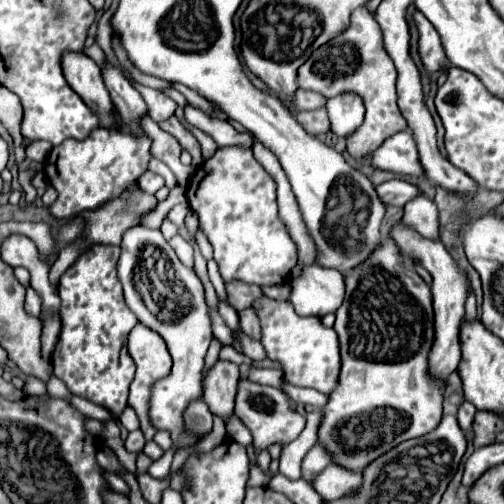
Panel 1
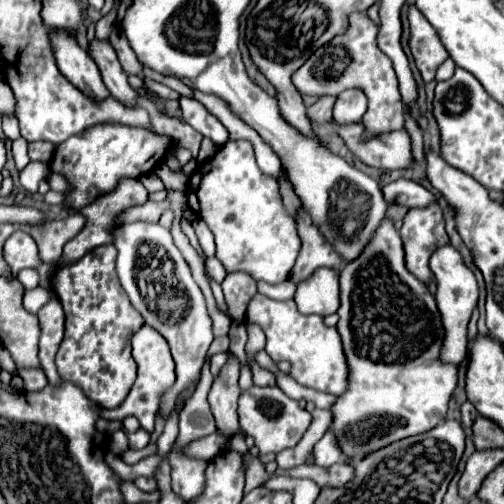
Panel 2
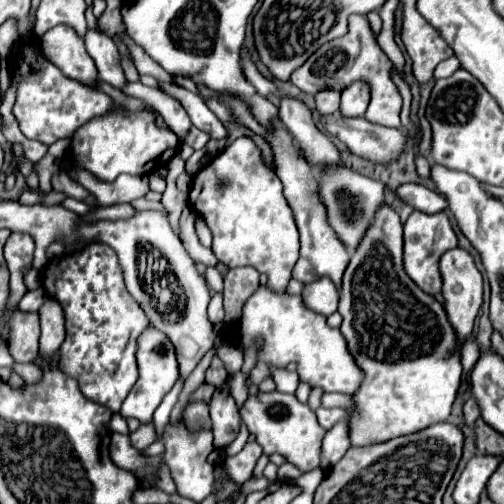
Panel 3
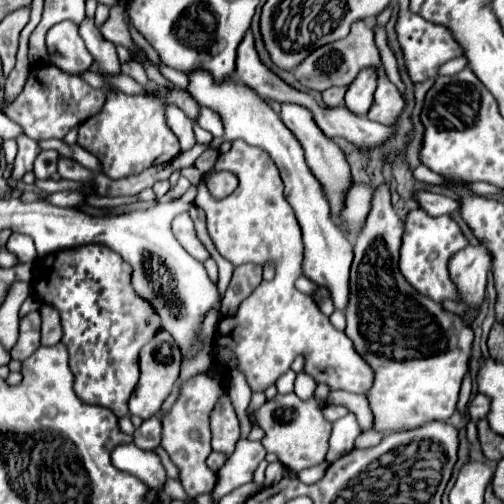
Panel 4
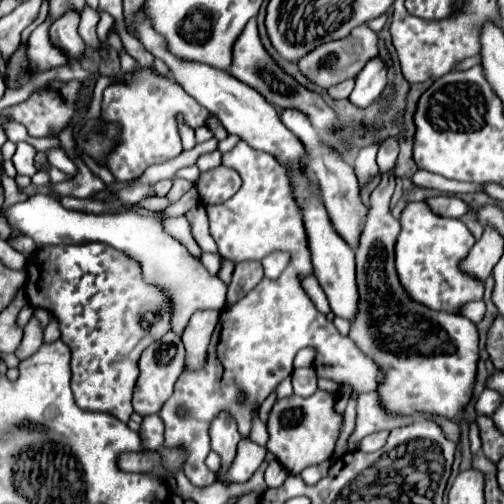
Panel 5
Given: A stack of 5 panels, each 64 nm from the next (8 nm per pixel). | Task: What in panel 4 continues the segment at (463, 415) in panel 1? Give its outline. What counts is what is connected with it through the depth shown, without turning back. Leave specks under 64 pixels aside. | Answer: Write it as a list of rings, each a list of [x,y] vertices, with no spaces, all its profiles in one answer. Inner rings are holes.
[[[476,394],[474,400],[470,402],[470,418],[472,418],[472,420],[486,418],[488,410],[490,410],[490,400],[488,400],[488,396],[484,396],[484,394]]]

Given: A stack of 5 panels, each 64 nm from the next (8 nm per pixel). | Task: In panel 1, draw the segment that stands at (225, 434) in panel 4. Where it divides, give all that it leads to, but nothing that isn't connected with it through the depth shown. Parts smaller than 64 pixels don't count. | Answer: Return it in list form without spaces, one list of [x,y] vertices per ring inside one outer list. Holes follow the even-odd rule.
[[[216,362],[204,382],[204,400],[212,414],[224,422],[234,416],[236,392],[238,392],[238,366],[232,362]]]

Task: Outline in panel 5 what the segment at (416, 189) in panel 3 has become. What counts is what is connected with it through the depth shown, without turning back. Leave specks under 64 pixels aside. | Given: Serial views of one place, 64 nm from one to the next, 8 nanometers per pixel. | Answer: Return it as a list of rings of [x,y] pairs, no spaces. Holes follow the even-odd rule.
[[[434,196],[428,200],[432,212],[436,212],[438,216],[446,216],[446,218],[462,218],[464,214],[470,212],[470,204],[466,204],[464,200],[456,198],[456,196]]]

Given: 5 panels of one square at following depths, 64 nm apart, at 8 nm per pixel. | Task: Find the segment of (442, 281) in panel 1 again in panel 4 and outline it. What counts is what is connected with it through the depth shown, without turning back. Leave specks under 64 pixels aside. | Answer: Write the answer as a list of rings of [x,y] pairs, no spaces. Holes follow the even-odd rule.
[[[484,244],[468,246],[452,256],[448,270],[462,294],[462,302],[480,304],[484,300],[484,286],[490,268],[492,254],[488,254]]]

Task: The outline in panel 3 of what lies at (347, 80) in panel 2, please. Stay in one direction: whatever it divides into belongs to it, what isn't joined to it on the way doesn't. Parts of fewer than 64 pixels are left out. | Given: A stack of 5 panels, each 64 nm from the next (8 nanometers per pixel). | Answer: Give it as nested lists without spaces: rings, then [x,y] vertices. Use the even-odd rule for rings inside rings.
[[[350,16],[350,30],[346,36],[336,38],[324,46],[320,46],[294,74],[292,82],[308,94],[316,94],[324,88],[334,88],[342,90],[344,86],[350,86],[354,80],[366,80],[370,84],[370,106],[368,106],[368,120],[390,126],[390,128],[400,128],[400,108],[402,108],[402,96],[398,94],[398,88],[390,80],[390,60],[382,52],[382,48],[376,42],[376,36],[366,20],[366,16]]]

